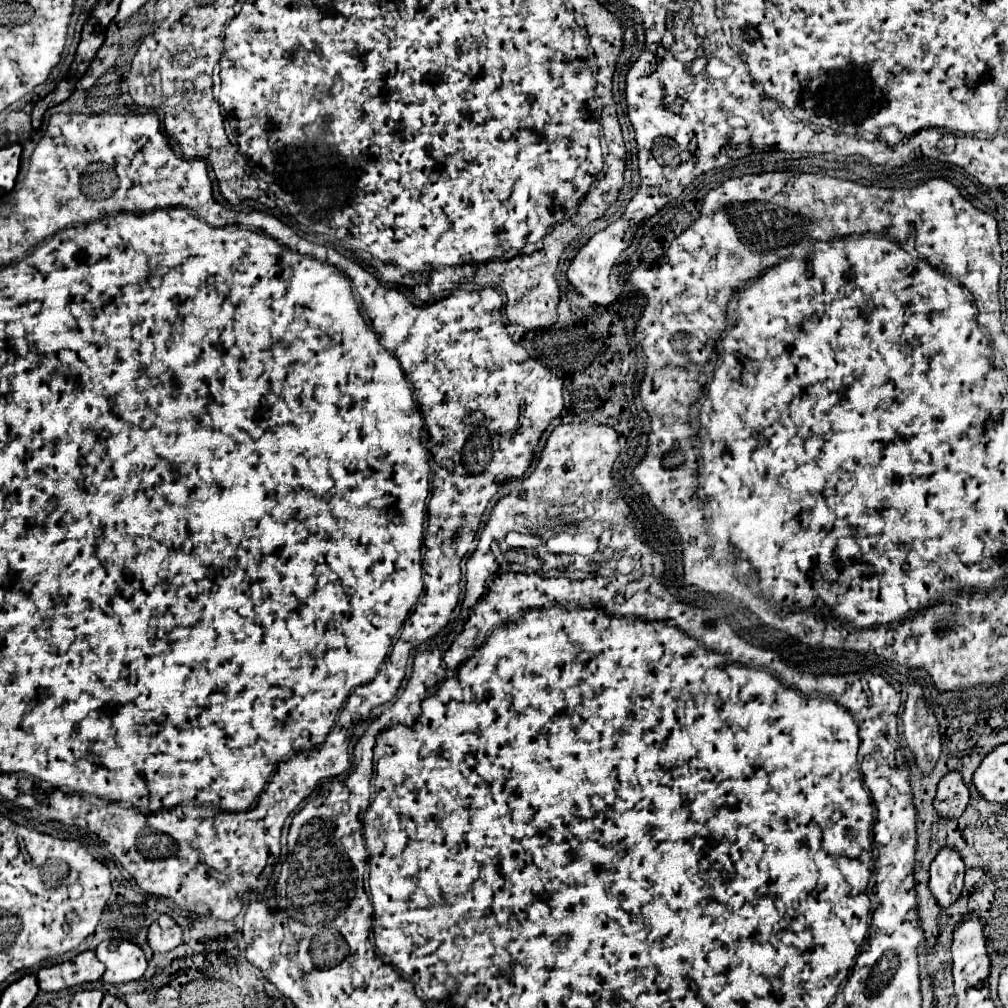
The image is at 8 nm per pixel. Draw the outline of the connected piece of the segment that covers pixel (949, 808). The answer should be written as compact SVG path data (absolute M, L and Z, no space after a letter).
M948 773L940 783L934 799L934 809L944 819L956 819L968 805L968 787L962 783L960 773Z

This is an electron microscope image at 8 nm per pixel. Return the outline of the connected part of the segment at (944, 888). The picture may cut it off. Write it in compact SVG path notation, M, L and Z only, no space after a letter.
M942 849L930 867L928 887L942 909L954 905L964 887L964 863L952 849Z

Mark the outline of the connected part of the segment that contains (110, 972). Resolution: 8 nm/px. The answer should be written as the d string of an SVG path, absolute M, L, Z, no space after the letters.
M114 939L102 941L96 949L96 957L106 965L102 981L106 985L120 985L136 981L146 971L146 957L136 943Z

